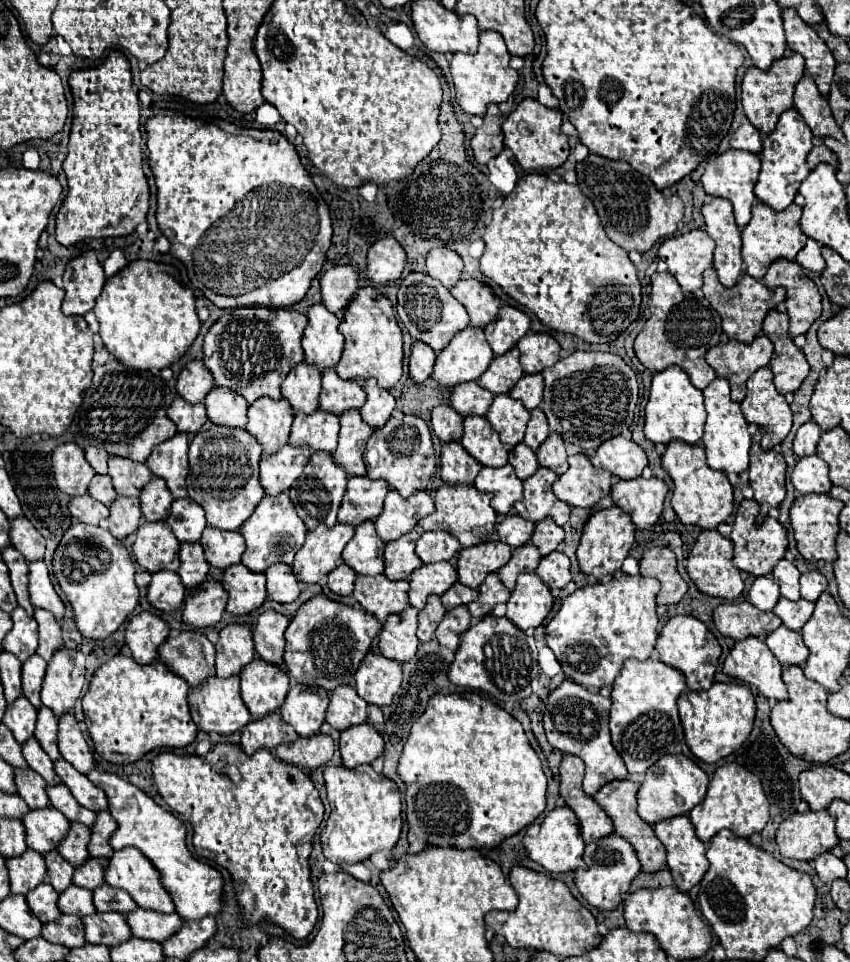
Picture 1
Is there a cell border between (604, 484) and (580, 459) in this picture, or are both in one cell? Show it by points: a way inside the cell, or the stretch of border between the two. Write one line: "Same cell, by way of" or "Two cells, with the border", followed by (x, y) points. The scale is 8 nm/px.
Same cell, by way of (589, 473)

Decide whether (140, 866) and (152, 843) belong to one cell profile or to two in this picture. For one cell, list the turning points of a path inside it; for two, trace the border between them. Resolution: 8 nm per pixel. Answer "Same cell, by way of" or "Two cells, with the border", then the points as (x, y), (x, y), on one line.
Two cells, with the border (129, 846), (134, 846), (135, 848), (138, 848), (145, 855), (145, 858), (148, 858), (149, 862), (153, 863), (154, 869), (158, 870), (158, 876)

